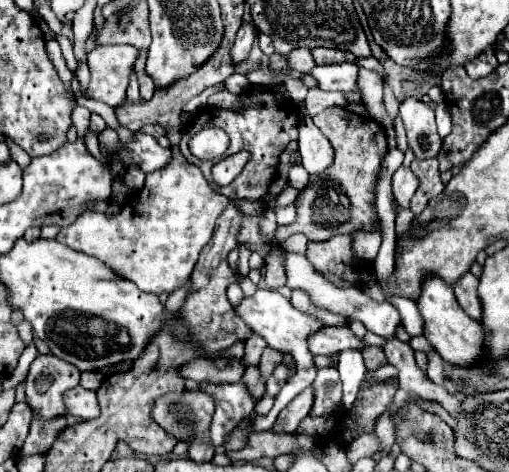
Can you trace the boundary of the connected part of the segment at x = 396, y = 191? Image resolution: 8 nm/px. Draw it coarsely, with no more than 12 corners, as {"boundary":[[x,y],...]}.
{"boundary":[[407,166],[393,174],[393,196],[409,208],[419,180]]}

